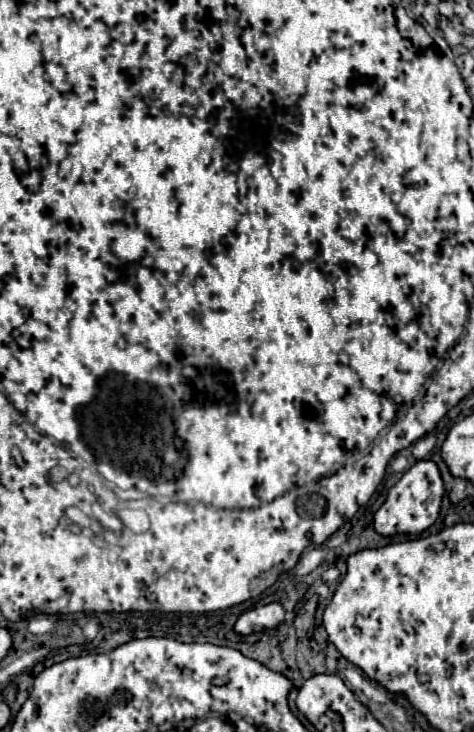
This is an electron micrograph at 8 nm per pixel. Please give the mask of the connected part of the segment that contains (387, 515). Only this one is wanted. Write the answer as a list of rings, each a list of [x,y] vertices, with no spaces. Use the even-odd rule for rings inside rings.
[[[416,461],[402,475],[402,479],[390,489],[384,505],[376,511],[376,515],[374,515],[376,533],[384,535],[384,537],[392,537],[398,533],[420,535],[430,525],[434,525],[434,521],[438,519],[442,495],[444,495],[444,481],[440,477],[436,463],[434,461]]]

